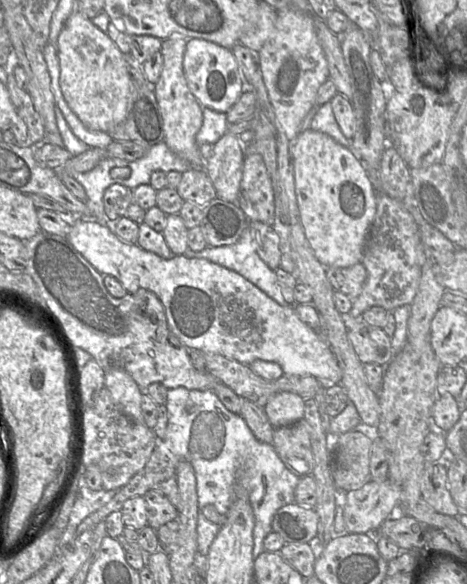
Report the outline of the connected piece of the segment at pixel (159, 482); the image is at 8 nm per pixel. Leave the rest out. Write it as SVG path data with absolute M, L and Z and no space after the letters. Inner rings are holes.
M158 439L158 444L153 450L149 460L145 467L137 472L129 482L122 488L118 489L114 497L98 509L86 517L78 526L76 535L82 534L88 529L94 529L94 527L101 521L105 521L107 516L112 512L121 510L124 502L134 496L143 496L146 503L148 525L157 530L162 525L171 522L178 517L177 507L180 503L180 494L177 484L176 467L181 459L175 457L164 445L164 443Z

